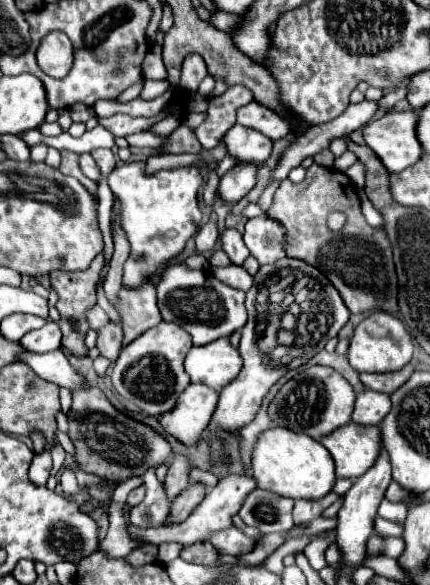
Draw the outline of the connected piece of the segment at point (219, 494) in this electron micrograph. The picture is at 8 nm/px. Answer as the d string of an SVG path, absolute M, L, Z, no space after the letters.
M229 475L217 483L217 487L209 489L205 499L193 509L193 513L179 525L173 527L173 539L181 545L193 545L197 541L207 541L213 533L221 529L229 529L233 525L233 515L239 511L243 499L249 491L255 489L255 479L251 475Z

